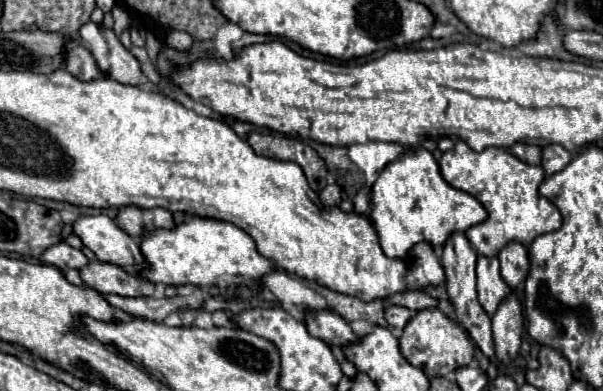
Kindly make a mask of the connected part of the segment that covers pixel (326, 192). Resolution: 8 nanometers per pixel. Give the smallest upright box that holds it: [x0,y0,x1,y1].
[320,183,340,207]

